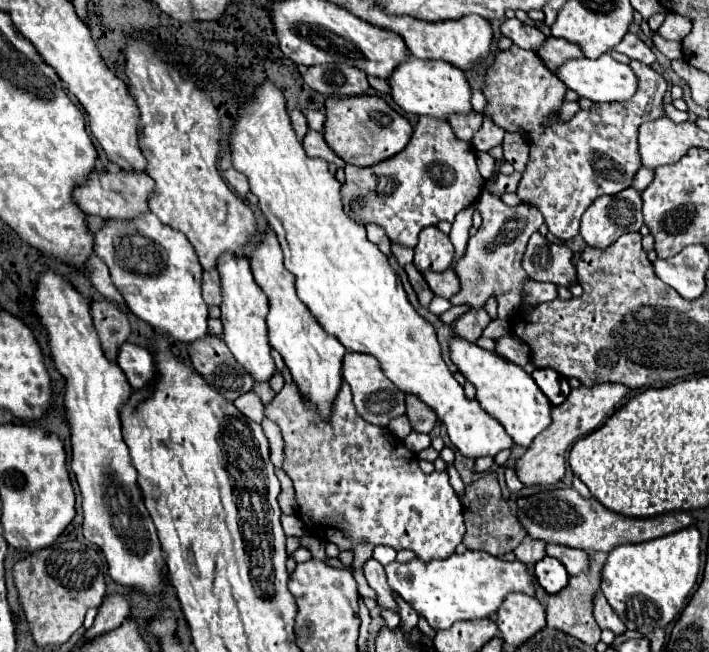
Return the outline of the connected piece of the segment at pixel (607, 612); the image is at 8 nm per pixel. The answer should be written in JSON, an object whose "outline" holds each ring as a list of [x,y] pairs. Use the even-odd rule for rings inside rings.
{"outline":[[[596,592],[594,596],[594,618],[600,628],[610,628],[614,634],[622,634],[626,630],[622,620],[616,616],[616,612],[612,612],[602,592]]]}

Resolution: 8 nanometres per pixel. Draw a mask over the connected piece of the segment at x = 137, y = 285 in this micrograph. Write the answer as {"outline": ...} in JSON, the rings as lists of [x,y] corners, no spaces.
{"outline":[[[152,212],[142,214],[134,220],[108,220],[102,230],[96,232],[94,254],[106,262],[110,268],[110,276],[118,292],[124,296],[130,312],[134,312],[140,320],[150,324],[152,328],[172,336],[178,342],[190,344],[208,336],[208,306],[202,300],[202,266],[198,256],[188,242],[188,238],[162,224]]]}

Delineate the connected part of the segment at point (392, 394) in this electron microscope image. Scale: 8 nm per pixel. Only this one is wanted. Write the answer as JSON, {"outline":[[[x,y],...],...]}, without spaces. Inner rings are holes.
{"outline":[[[348,352],[342,362],[342,374],[344,374],[344,382],[348,382],[352,388],[354,408],[360,416],[364,416],[366,422],[386,428],[392,418],[404,414],[404,392],[398,390],[398,396],[396,396],[396,386],[384,376],[384,372],[382,372],[378,360],[374,360],[374,356]]]}

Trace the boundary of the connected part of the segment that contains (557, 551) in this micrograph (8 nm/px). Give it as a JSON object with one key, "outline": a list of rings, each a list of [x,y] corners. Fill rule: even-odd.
{"outline":[[[548,544],[546,554],[552,556],[552,558],[558,558],[566,566],[570,576],[576,576],[576,574],[582,574],[582,572],[590,570],[590,556],[584,550],[574,550],[574,548],[568,548],[568,546],[558,546],[558,544],[556,546]]]}

